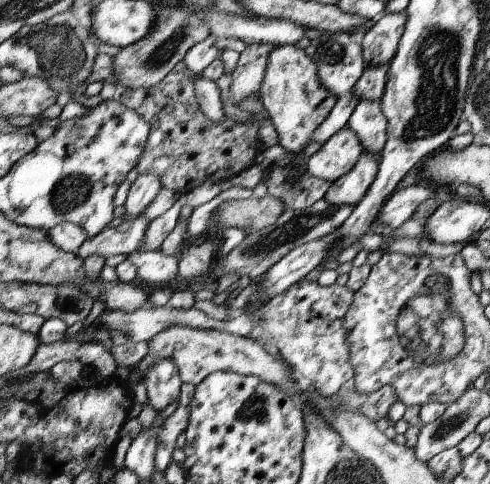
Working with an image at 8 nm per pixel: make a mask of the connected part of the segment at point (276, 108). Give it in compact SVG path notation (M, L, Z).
M277 46L267 58L267 70L259 88L263 110L267 110L273 128L277 132L279 144L291 154L293 170L301 172L305 168L305 158L299 158L299 152L311 144L313 130L327 118L337 96L321 86L317 76L315 62L307 56L305 50L297 50L295 46Z

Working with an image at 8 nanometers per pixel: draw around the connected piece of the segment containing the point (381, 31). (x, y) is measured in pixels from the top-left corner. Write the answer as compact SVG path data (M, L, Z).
M405 12L399 14L387 14L379 18L369 32L365 32L359 40L365 60L365 70L377 70L383 66L389 66L397 52L399 38L405 28Z

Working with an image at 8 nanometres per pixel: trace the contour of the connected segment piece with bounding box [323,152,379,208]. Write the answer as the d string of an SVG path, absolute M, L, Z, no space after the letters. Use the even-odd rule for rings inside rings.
M363 152L359 156L355 168L349 174L337 178L329 186L323 200L327 204L333 204L335 208L341 208L341 206L353 206L355 208L365 198L371 182L375 180L377 168L379 168L379 160L375 156Z

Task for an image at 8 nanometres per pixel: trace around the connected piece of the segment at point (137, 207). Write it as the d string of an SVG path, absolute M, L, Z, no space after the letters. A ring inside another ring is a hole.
M145 174L145 176L137 176L137 180L131 184L127 200L125 200L125 222L135 220L139 216L143 216L143 210L149 206L149 202L159 194L161 190L161 182L157 180L157 176L153 174Z

